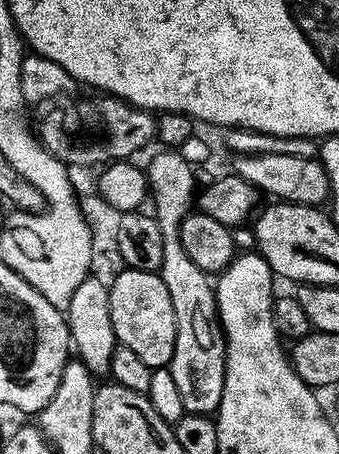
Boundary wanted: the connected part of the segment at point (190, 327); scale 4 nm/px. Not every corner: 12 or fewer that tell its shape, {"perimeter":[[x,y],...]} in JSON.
{"perimeter":[[178,149],[145,166],[177,316],[170,370],[189,414],[221,404],[227,340],[212,279],[181,248],[197,198]]}

